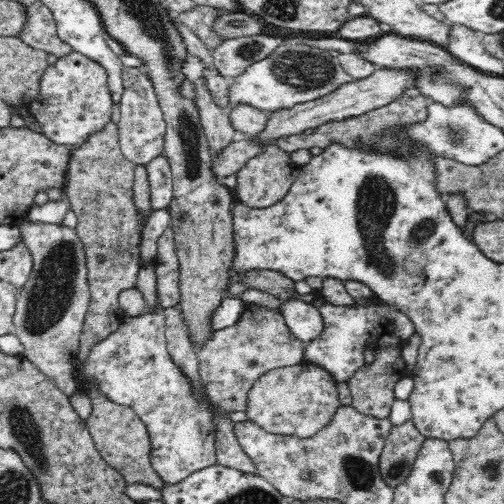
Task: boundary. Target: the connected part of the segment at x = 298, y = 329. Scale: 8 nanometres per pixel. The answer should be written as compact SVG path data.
M286 299L279 305L287 327L304 344L312 342L323 329L323 320L316 306L300 299Z

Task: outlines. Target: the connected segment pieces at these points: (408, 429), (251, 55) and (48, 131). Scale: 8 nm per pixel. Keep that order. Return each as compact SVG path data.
M410 420L391 428L379 458L380 474L387 486L394 489L406 480L425 440Z
M246 36L222 41L213 51L216 70L230 80L238 78L252 64L261 62L273 54L287 40L272 36Z
M72 51L42 73L36 98L27 106L28 113L38 123L42 135L53 143L73 148L80 146L111 124L113 102L108 80L106 68Z

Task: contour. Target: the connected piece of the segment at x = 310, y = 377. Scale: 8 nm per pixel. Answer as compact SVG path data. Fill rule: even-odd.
M302 362L276 367L260 375L248 391L245 413L268 432L308 438L324 428L340 408L336 386L335 379L315 364Z

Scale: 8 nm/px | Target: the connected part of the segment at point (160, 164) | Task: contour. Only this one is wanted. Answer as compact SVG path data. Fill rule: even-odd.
M158 155L147 162L148 179L150 179L150 195L152 208L168 208L173 198L173 180L171 166L165 155Z

